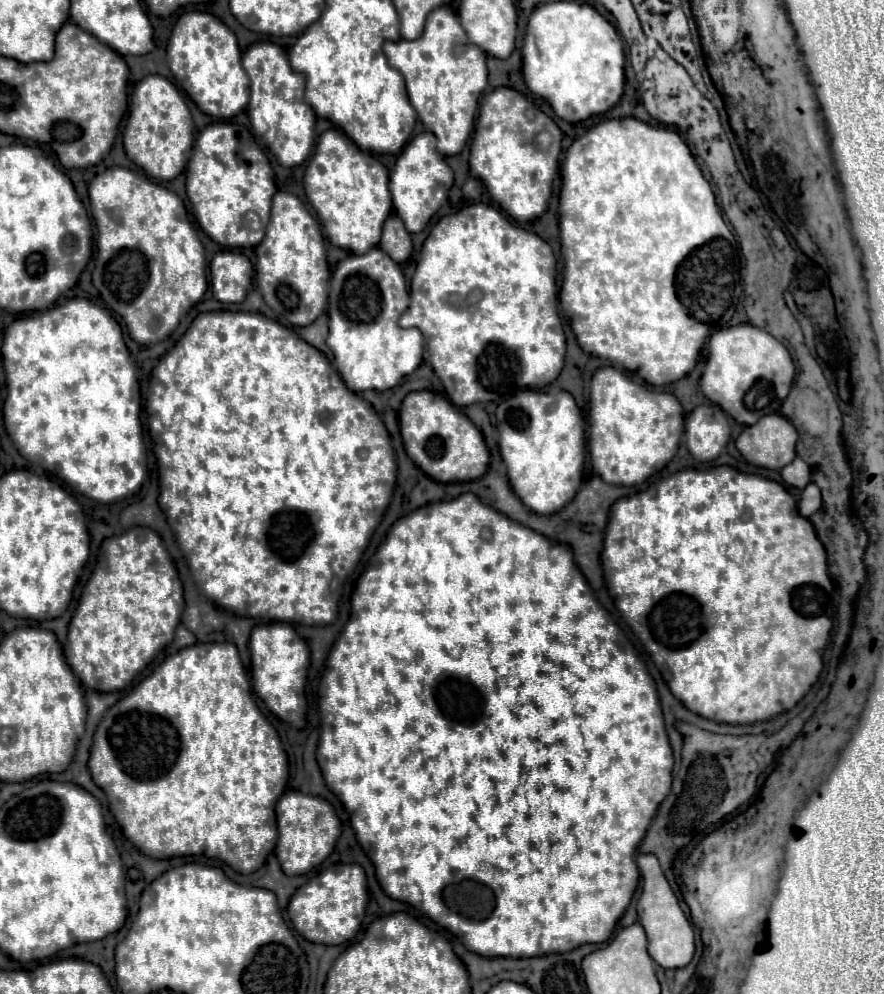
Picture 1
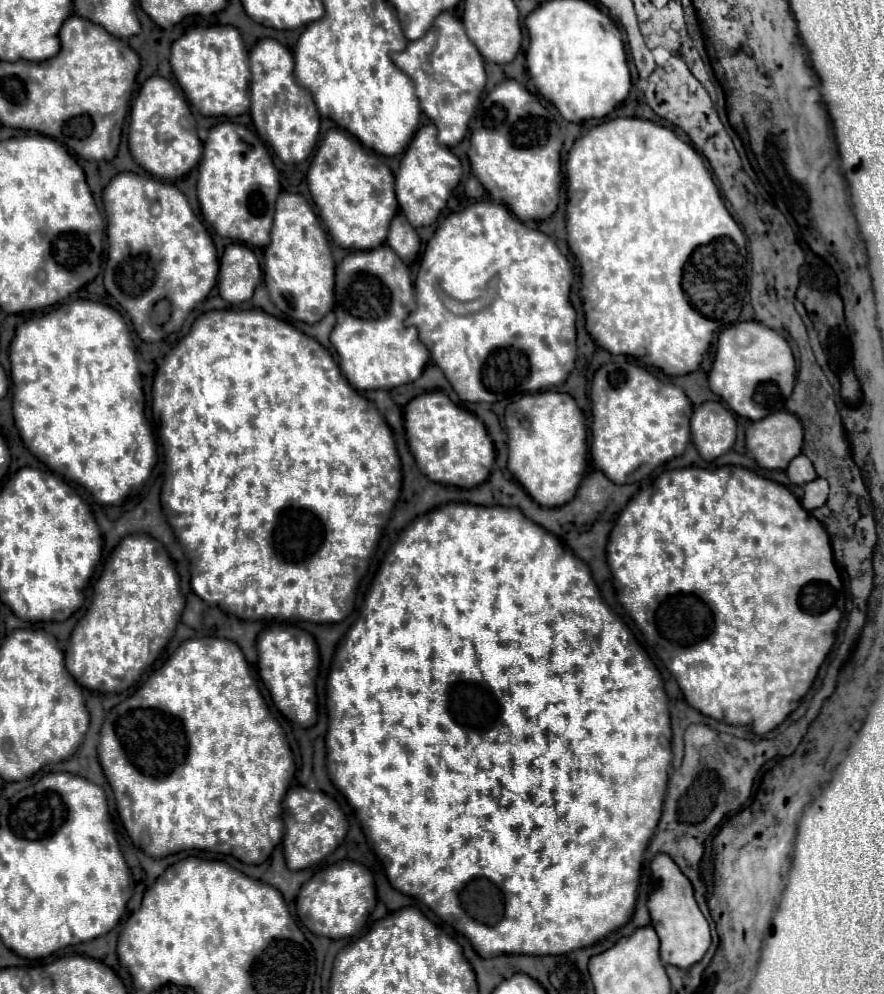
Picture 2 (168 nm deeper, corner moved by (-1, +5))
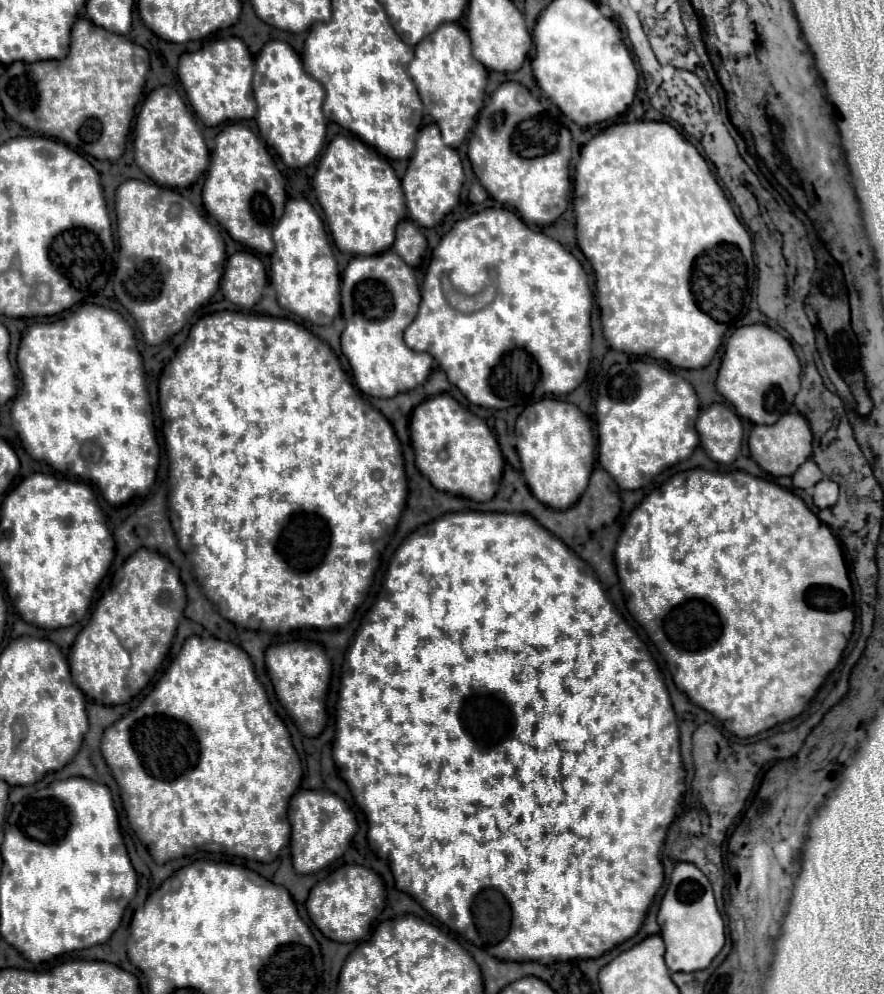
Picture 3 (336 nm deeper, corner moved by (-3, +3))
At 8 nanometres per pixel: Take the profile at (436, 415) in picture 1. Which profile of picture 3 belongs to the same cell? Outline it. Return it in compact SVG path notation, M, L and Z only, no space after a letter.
M441 393L415 407L411 417L411 443L417 469L437 489L479 503L493 499L497 493L503 475L503 455L499 443L487 423L451 395Z

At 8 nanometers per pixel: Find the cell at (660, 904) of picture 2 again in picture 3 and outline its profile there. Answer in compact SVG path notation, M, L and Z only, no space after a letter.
M693 863L675 865L659 907L657 923L661 925L661 937L667 945L665 961L671 971L691 973L707 969L725 945L725 923L717 911L713 887L709 879L697 867L693 867Z

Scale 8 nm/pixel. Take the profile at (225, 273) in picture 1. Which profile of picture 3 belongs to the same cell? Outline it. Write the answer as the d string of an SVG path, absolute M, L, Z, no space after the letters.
M241 251L227 259L221 291L231 303L251 309L261 299L267 282L268 275L262 261L247 251Z

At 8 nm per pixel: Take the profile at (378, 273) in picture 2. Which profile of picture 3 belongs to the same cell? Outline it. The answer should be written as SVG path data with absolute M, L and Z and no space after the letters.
M385 251L349 261L341 283L341 309L345 319L341 349L363 393L387 399L427 381L433 369L433 357L429 353L415 353L403 341L403 331L415 319L419 301L421 293L413 269L397 253Z

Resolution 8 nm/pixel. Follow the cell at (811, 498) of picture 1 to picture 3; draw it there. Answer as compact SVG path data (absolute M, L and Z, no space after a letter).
M823 479L815 485L815 491L813 491L813 501L819 509L827 509L827 507L833 507L839 499L839 485L831 479Z

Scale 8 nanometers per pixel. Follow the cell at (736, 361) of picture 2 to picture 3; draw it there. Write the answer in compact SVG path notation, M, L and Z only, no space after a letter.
M747 325L731 335L715 385L741 417L769 425L791 409L799 391L799 377L801 365L791 343L767 325Z

